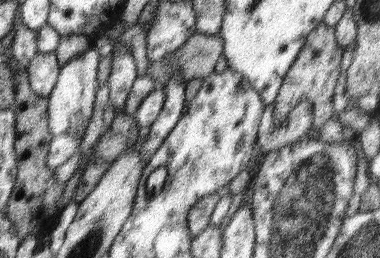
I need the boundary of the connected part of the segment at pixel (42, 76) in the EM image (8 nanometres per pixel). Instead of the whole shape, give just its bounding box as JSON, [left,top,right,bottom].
[27,52,60,97]

